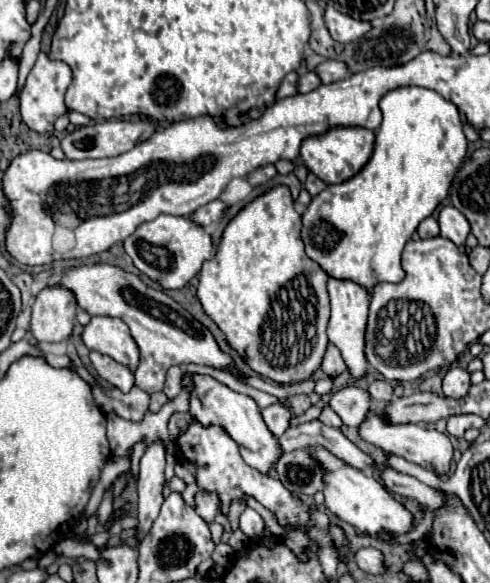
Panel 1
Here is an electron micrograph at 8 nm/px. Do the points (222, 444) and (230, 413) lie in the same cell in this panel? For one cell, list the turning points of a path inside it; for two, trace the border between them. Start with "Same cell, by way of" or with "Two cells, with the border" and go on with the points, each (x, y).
Two cells, with the border (193, 420), (196, 420), (205, 428), (211, 426), (223, 427), (224, 431), (238, 444), (242, 459), (250, 467), (260, 471), (260, 473), (268, 474)

